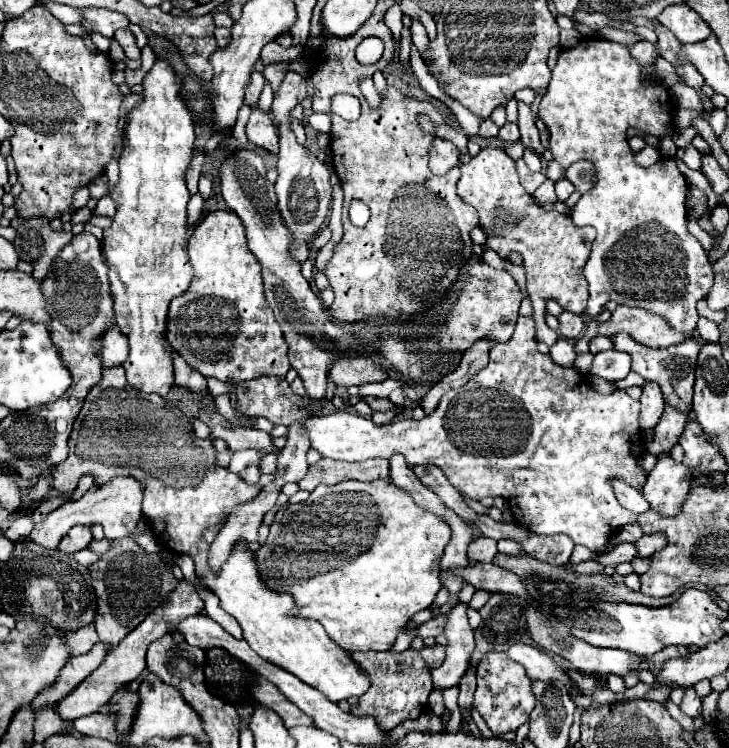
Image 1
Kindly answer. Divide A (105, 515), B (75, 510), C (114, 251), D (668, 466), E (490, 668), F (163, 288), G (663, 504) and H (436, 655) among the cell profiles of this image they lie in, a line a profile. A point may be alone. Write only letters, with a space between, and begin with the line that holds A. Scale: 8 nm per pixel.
A B
C F
D G
E
H

